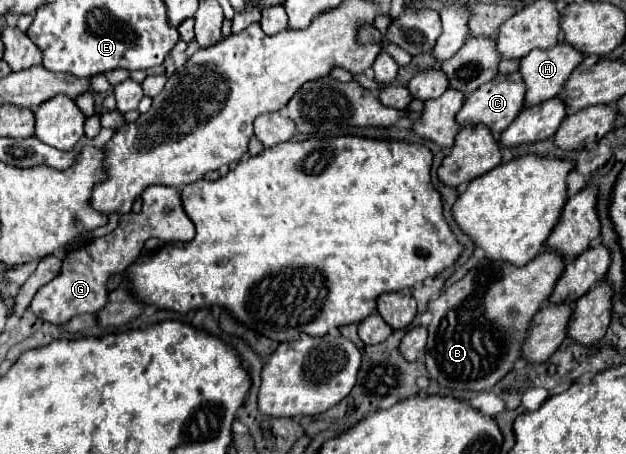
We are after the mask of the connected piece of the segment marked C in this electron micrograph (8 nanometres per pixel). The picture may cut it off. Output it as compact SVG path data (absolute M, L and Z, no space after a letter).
M510 73L510 75L498 75L494 81L488 81L486 85L482 85L478 91L470 93L466 99L466 105L460 109L458 113L458 123L460 127L466 125L476 125L476 123L484 123L490 127L490 131L494 133L494 137L500 137L500 133L516 119L516 115L524 109L524 101L526 101L526 83L522 81L520 73Z

